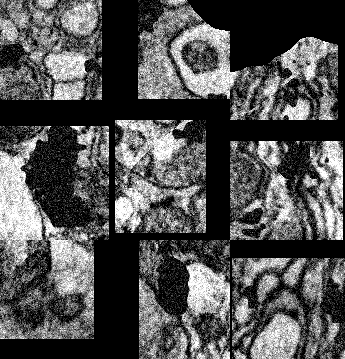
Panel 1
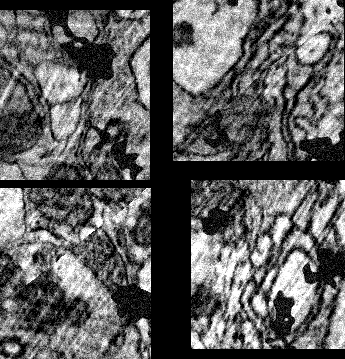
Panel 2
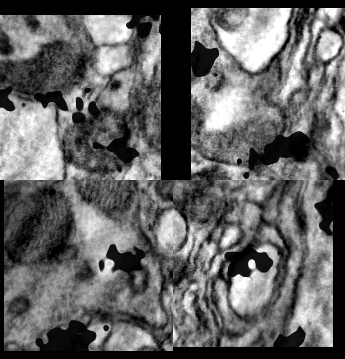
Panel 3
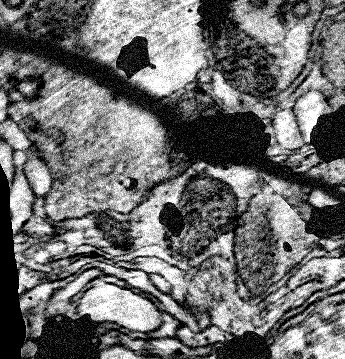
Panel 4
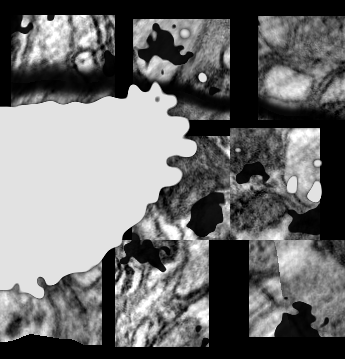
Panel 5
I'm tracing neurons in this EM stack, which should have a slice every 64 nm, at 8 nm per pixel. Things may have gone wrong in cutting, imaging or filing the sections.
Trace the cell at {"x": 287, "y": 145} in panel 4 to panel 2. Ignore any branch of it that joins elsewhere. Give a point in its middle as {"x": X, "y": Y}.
{"x": 64, "y": 120}

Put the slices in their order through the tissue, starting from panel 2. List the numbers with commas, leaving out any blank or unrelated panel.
2, 1, 3, 5, 4

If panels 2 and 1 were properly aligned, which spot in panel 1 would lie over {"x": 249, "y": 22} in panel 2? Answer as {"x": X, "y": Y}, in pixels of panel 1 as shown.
{"x": 234, "y": 83}

